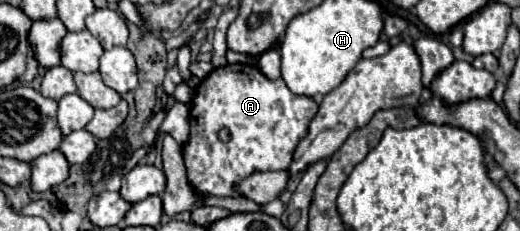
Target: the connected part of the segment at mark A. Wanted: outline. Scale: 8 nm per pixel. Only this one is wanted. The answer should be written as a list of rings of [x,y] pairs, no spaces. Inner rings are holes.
[[[227,64],[223,68],[215,68],[201,84],[195,88],[193,108],[191,108],[191,138],[183,146],[185,166],[189,182],[195,186],[199,194],[215,194],[215,196],[237,196],[235,184],[253,174],[265,170],[285,170],[293,160],[293,150],[307,134],[307,126],[317,112],[317,102],[311,96],[293,94],[281,78],[269,80],[251,64]],[[221,128],[231,130],[231,140],[221,142],[217,132]]]

